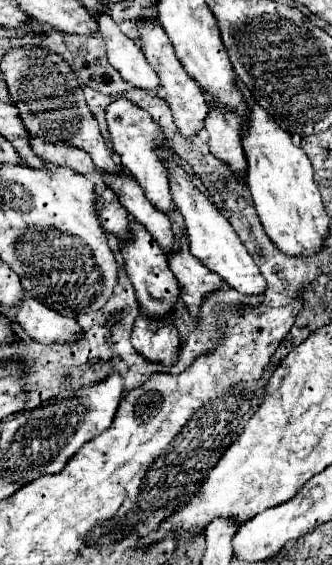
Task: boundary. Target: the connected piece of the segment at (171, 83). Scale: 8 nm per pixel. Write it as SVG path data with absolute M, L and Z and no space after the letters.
M146 18L146 20L138 22L136 26L138 26L138 42L136 42L136 44L142 48L148 64L156 70L156 74L158 74L158 78L160 78L160 90L164 90L164 92L160 92L160 94L162 94L162 98L168 102L180 134L186 136L186 138L192 136L192 134L196 134L196 132L204 126L204 118L206 118L206 114L208 114L208 110L210 110L210 108L208 108L208 100L206 100L202 88L198 86L198 82L194 82L194 80L186 74L184 66L182 66L180 60L176 58L174 48L172 48L172 44L170 44L168 36L164 34L164 30L162 30L162 26L160 26L158 20Z

